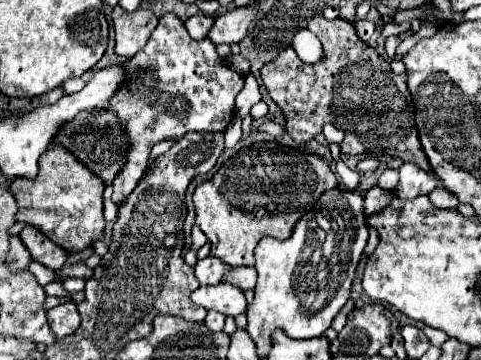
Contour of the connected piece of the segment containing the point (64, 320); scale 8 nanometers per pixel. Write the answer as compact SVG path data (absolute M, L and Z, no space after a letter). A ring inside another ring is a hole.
M71 301L49 309L47 319L49 319L49 327L57 339L75 333L75 329L79 327L79 321L81 321L79 311L77 311L75 303L71 303Z

